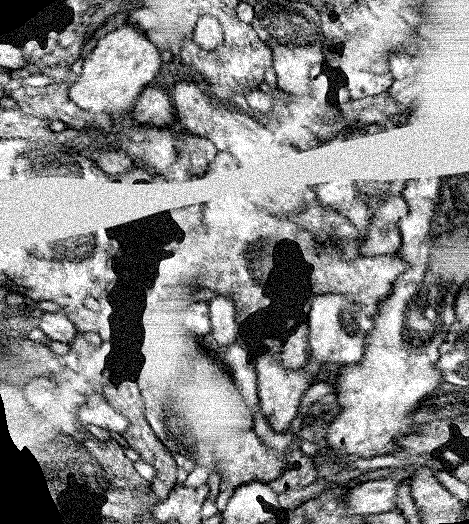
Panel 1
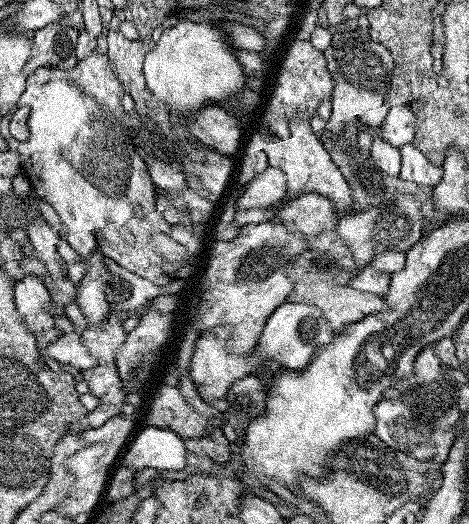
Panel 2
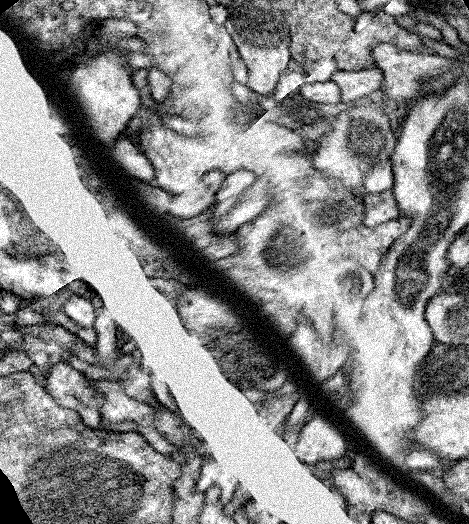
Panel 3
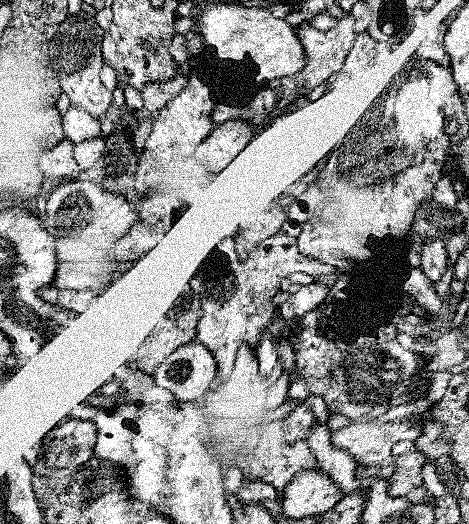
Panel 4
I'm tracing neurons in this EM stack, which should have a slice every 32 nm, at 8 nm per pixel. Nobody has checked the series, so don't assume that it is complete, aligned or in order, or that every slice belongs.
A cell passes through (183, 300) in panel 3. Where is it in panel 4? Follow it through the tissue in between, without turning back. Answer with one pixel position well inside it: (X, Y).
(349, 356)

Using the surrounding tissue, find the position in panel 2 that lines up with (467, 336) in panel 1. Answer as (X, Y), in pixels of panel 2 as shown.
(415, 393)

